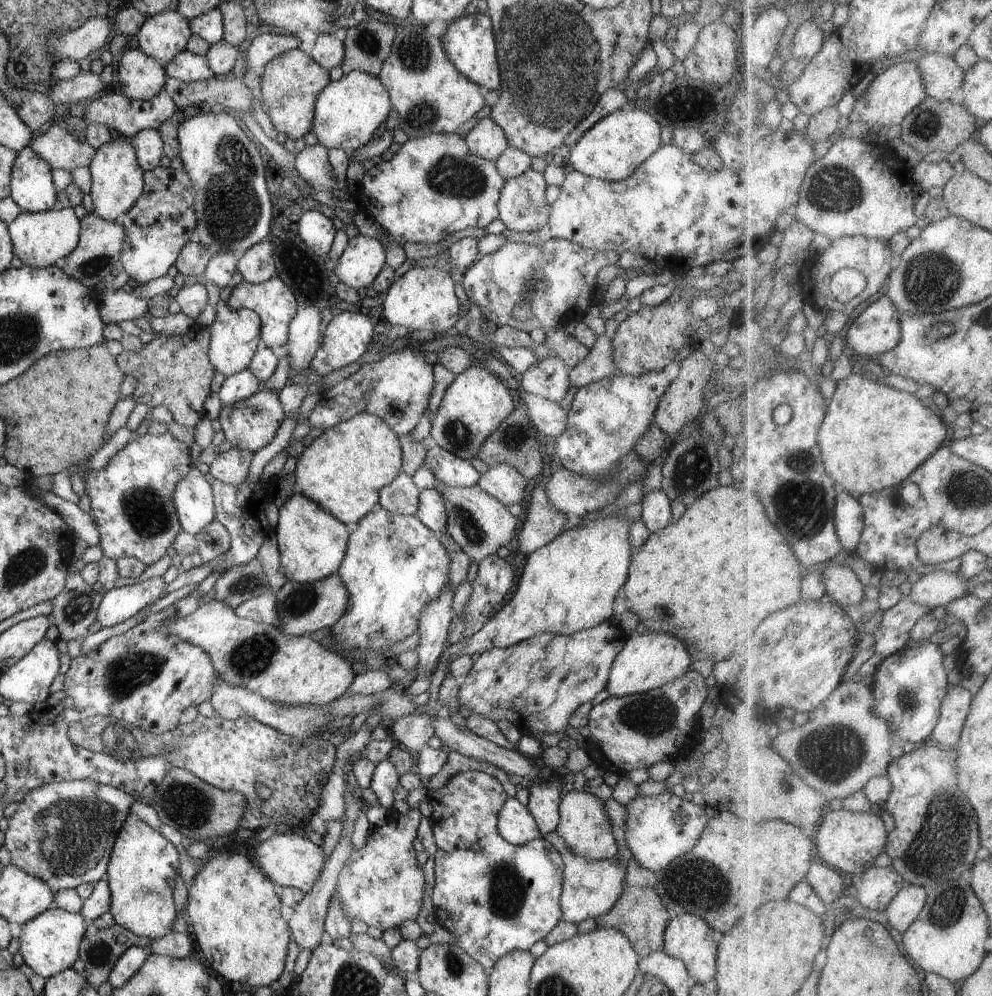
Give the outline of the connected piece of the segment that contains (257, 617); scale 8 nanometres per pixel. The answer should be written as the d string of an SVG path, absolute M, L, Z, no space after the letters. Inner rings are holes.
M264 592L256 598L252 598L243 604L240 604L234 613L241 618L255 621L256 623L268 624L271 626L280 626L278 622L278 610L276 602L276 593Z

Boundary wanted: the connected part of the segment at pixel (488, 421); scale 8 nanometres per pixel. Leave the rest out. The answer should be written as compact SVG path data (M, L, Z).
M471 367L456 375L456 380L448 386L432 420L431 436L443 450L471 461L477 457L484 440L487 440L514 410L513 391L509 385L493 372Z

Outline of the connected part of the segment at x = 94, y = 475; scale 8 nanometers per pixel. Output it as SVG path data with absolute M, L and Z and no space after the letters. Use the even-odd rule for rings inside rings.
M153 420L150 431L144 436L134 436L122 450L110 458L110 462L102 470L90 470L83 474L86 493L92 501L89 514L96 522L100 534L100 548L106 558L117 562L123 557L134 557L149 566L166 555L176 536L183 532L174 510L172 492L176 484L190 472L192 464L187 444L176 440L166 423Z

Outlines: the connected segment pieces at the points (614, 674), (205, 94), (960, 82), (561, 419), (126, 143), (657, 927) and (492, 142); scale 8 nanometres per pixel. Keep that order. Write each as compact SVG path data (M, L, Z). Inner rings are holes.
M647 632L628 637L610 668L606 690L610 696L622 697L649 692L683 676L690 668L691 660L684 644L670 634Z
M232 75L225 78L215 76L207 80L188 83L167 76L163 89L174 100L177 108L196 105L209 108L221 104L234 109L237 114L251 113L253 95L259 99L257 89L251 90Z
M928 53L919 60L927 81L928 94L940 101L950 101L958 90L964 88L968 71L955 58L944 54Z
M528 393L524 402L528 416L542 436L551 436L555 439L567 428L568 414L556 402L550 402L542 396Z
M114 135L114 138L96 151L89 167L91 174L90 196L94 213L104 220L115 220L124 215L136 203L144 191L144 170L140 168L130 139Z
M624 886L624 892L620 894L620 899L616 900L614 907L595 920L600 928L618 930L632 944L636 954L642 958L662 950L664 930L671 922L672 914L668 913L660 896L652 888Z
M491 118L479 120L478 124L465 134L463 139L471 154L496 162L509 148L504 132Z

